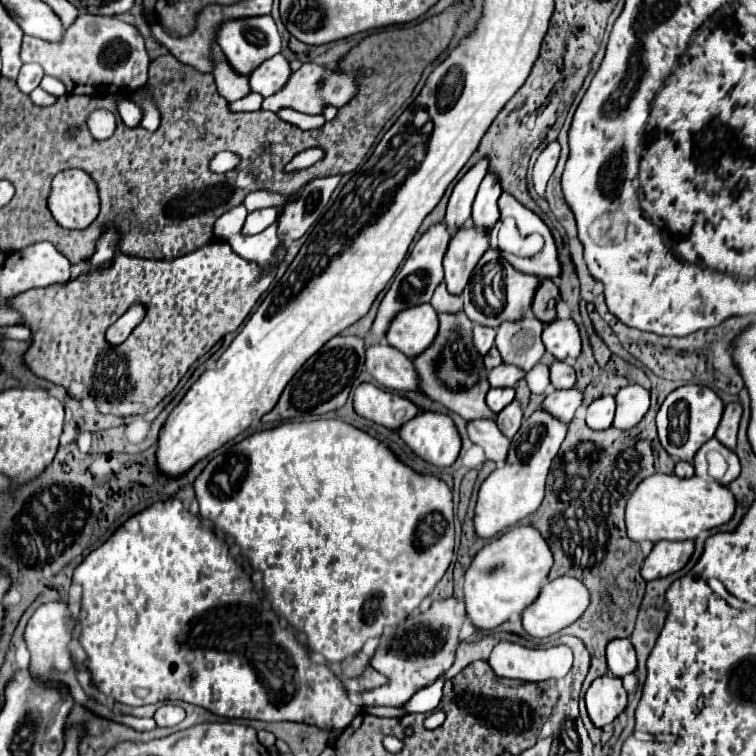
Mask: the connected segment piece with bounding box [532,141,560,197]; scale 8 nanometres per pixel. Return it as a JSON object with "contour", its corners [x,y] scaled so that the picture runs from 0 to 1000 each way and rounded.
{"contour":[[[733,187],[728,189],[712,208],[709,218],[706,218],[706,229],[704,229],[704,237],[706,237],[706,250],[714,261],[720,261],[722,255],[722,242],[728,237],[728,231],[733,229],[733,221],[738,216],[738,208],[741,208],[741,189]]]}

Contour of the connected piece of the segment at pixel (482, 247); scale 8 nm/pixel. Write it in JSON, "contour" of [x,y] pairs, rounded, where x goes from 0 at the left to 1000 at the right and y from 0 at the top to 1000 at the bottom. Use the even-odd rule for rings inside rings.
{"contour":[[[616,298],[598,311],[587,340],[587,374],[595,388],[608,390],[614,385],[630,348],[635,345],[640,332],[646,332],[646,327],[646,308],[640,308],[640,303],[630,303],[627,298]]]}

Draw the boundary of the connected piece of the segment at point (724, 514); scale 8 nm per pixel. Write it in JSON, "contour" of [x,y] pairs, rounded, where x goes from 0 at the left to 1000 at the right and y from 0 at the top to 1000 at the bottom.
{"contour":[[[868,626],[852,634],[828,665],[828,705],[836,716],[907,716],[921,713],[926,705],[952,697],[971,679],[974,663],[968,652],[947,636],[926,631],[899,634],[894,628]]]}

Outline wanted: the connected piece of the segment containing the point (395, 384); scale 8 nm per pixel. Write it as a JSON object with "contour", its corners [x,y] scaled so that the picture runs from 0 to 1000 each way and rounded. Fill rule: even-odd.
{"contour":[[[513,454],[492,456],[492,462],[484,462],[484,485],[487,493],[516,517],[548,517],[563,522],[556,512],[556,499],[550,493],[550,485],[545,483],[545,475],[516,459]]]}

